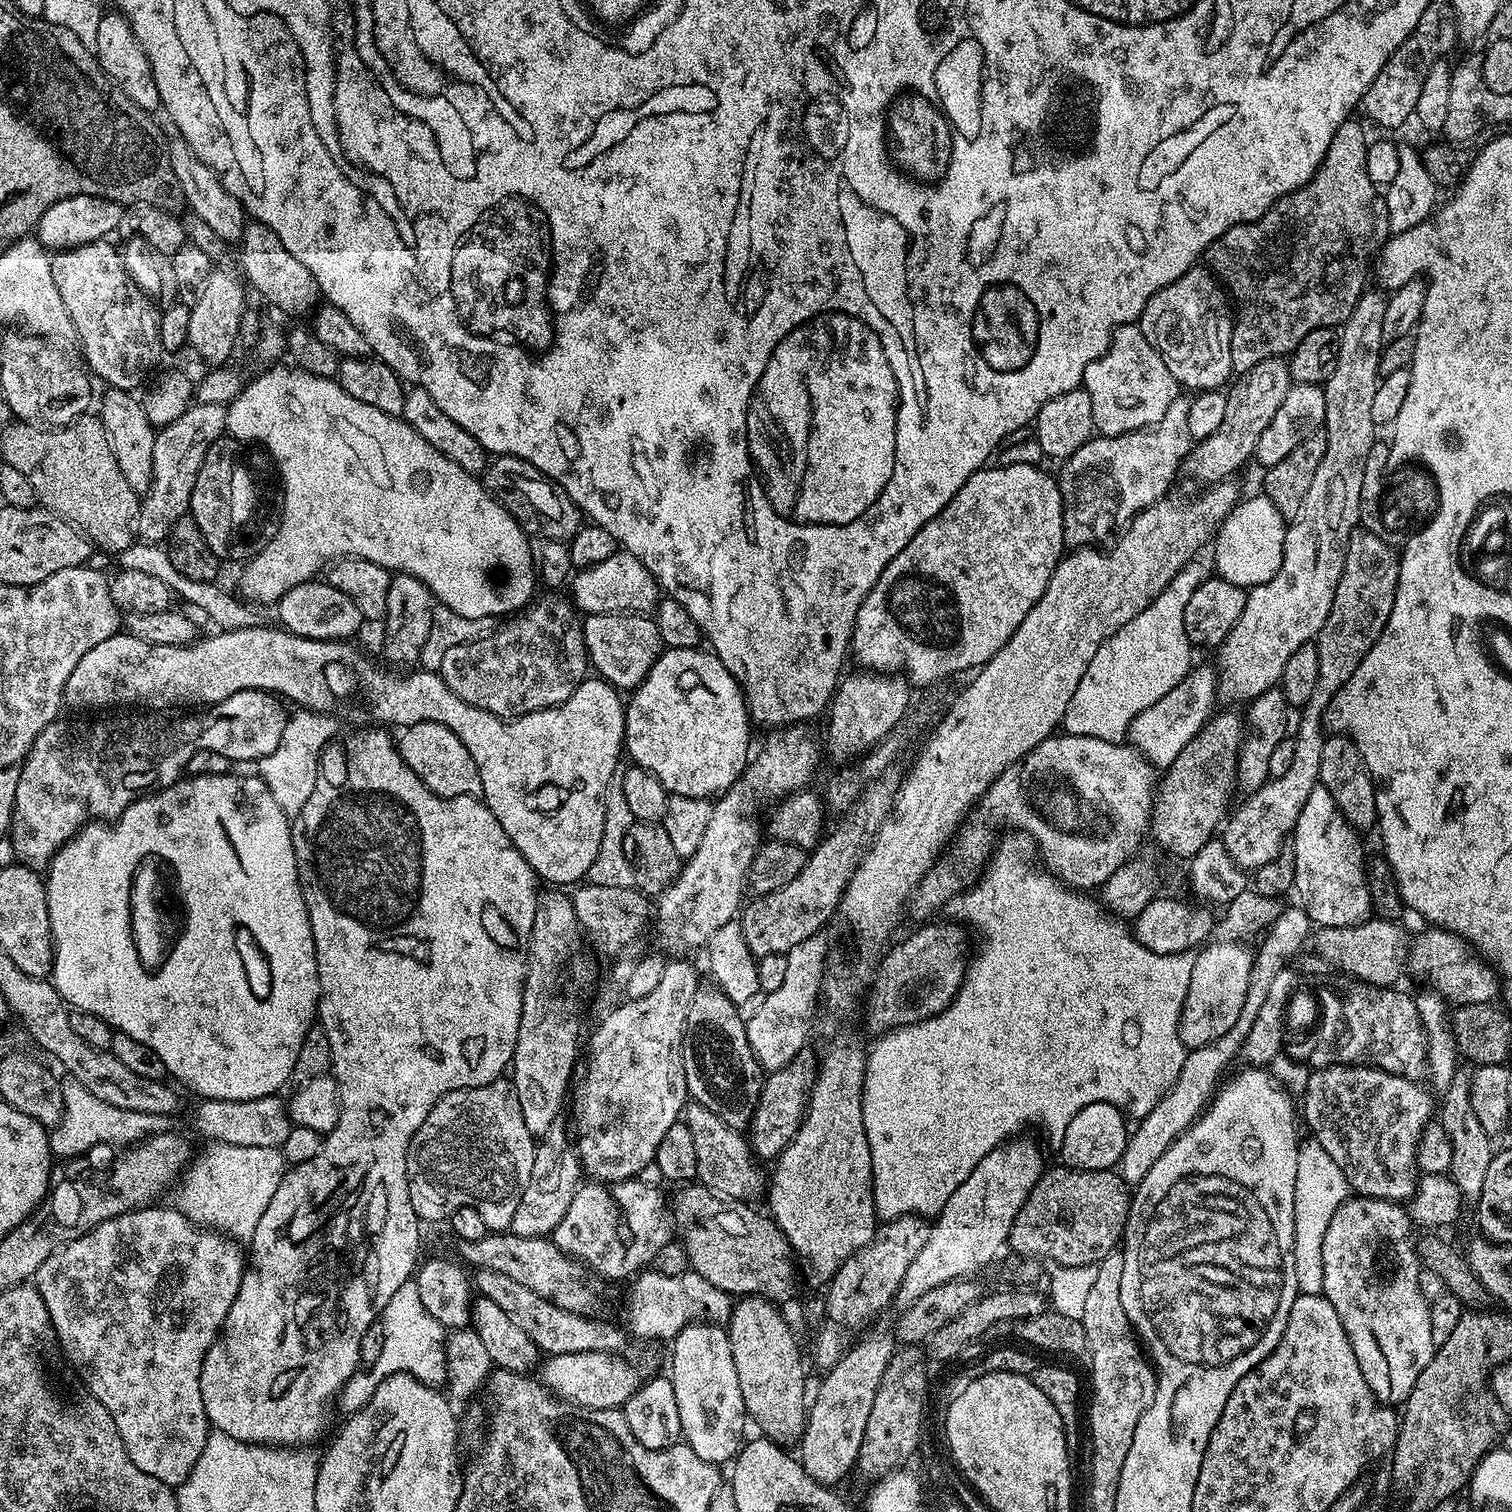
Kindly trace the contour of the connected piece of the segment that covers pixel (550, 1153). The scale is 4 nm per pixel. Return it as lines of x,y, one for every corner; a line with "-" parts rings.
558,1122
539,1137
534,1154
534,1170
530,1170
530,1182
518,1198
518,1210
514,1210
510,1231
515,1236
551,1237
558,1222
566,1218
566,1209
570,1207
581,1180
582,1169
573,1137
569,1129
567,1132
563,1123

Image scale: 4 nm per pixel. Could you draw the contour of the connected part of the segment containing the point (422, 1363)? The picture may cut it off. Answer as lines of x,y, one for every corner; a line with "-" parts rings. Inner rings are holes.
415,1279
398,1286
394,1298
386,1302
378,1322
382,1326
382,1354
378,1356
378,1362
371,1365
369,1372
372,1373
369,1376
364,1370
357,1371
349,1376
340,1389
338,1401
340,1400
341,1406
345,1408
345,1413
351,1414
359,1410
372,1397
375,1385
385,1376
392,1376
397,1372
407,1372
433,1386
443,1385
448,1379
444,1354
446,1329
438,1322
438,1318
434,1318
434,1314
430,1314
430,1310
426,1310
426,1306
422,1306
422,1297
418,1294

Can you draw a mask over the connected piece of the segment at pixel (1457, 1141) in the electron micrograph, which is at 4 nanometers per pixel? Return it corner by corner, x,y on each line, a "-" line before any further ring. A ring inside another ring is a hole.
1457,1074
1439,1099
1438,1123
1442,1126
1442,1130
1446,1130
1446,1138
1450,1138
1452,1181
1458,1186
1461,1197
1465,1201
1479,1201
1482,1194
1482,1181
1486,1178
1486,1170
1492,1161
1494,1147
1492,1148
1493,1137
1486,1130
1482,1130
1482,1124
1474,1114
1474,1105
1470,1103
1469,1077

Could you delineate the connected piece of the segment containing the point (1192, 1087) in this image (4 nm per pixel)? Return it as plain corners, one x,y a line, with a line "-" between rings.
1243,1014
1222,1037
1212,1044
1193,1048
1185,1055
1182,1062
1182,1072
1178,1074
1174,1086
1160,1099
1158,1106
1154,1106
1154,1110
1150,1110
1150,1114
1146,1114
1137,1123
1140,1124
1137,1128
1135,1125
1134,1131
1128,1137
1126,1150
1120,1159
1118,1171
1129,1186
1140,1184
1142,1178
1146,1178
1146,1174
1150,1174
1150,1166
1154,1166
1154,1162
1158,1162
1158,1158
1162,1158
1164,1151
1181,1134
1187,1132
1204,1112
1213,1092
1217,1089
1216,1079
1227,1070
1228,1063
1235,1056
1237,1059
1241,1055
1246,1042
1246,1034
1250,1034
1251,1025
1251,1019

